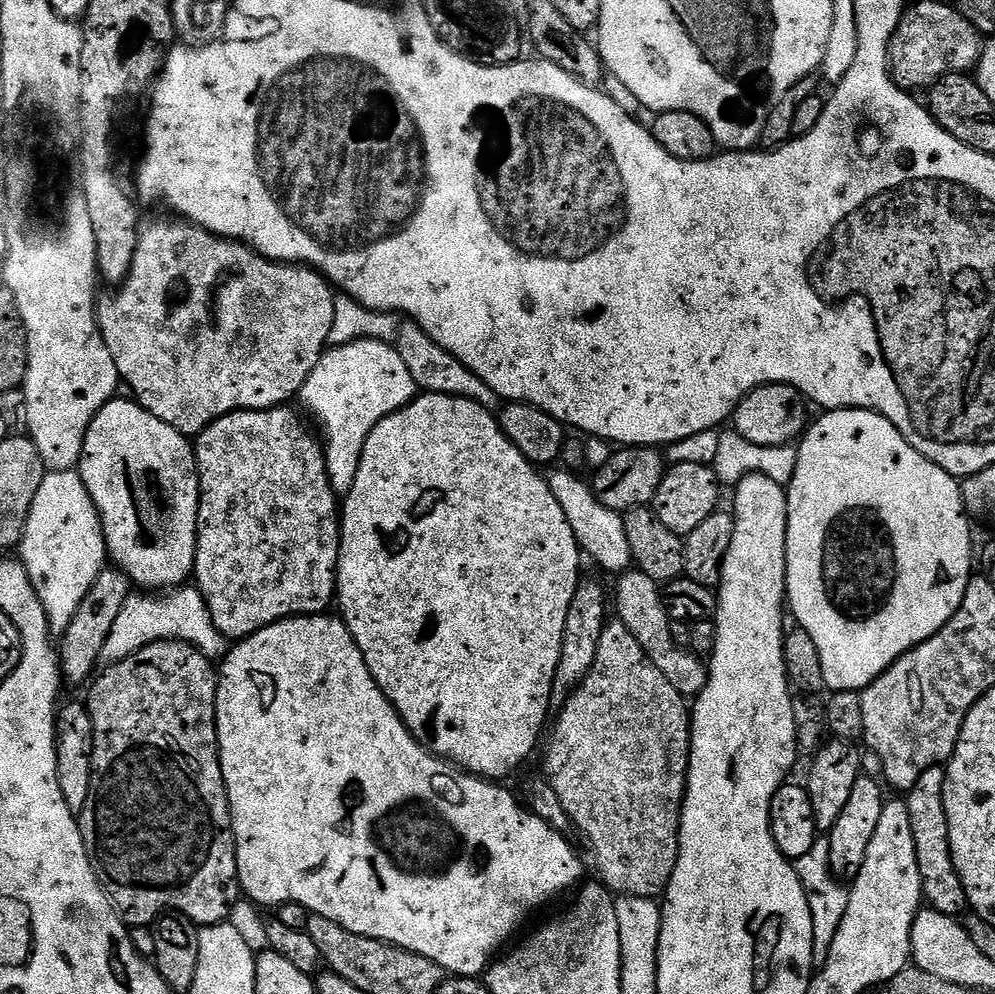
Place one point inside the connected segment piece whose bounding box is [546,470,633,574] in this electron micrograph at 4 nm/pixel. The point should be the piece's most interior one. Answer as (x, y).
(600, 532)

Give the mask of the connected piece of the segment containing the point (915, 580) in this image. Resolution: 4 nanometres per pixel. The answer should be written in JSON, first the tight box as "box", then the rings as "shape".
{"box":[786,408,974,693],"shape":[[[834,408],[825,411],[823,415],[824,417],[817,424],[815,421],[805,431],[802,439],[799,441],[798,447],[796,448],[797,469],[794,470],[793,480],[786,485],[786,491],[788,493],[788,533],[786,534],[786,582],[788,583],[788,591],[786,593],[786,604],[790,609],[791,619],[793,616],[796,619],[795,623],[798,627],[806,630],[806,634],[810,634],[810,639],[814,642],[815,648],[818,649],[818,658],[822,658],[822,678],[824,679],[825,689],[831,690],[833,693],[861,693],[865,688],[869,688],[898,658],[902,658],[912,648],[916,648],[922,642],[930,639],[934,634],[938,634],[938,630],[942,630],[942,626],[946,626],[946,622],[950,622],[950,618],[954,618],[954,614],[962,606],[962,598],[966,594],[968,581],[974,575],[974,548],[972,552],[971,528],[973,525],[970,523],[968,513],[964,511],[964,499],[960,493],[961,481],[957,477],[949,474],[946,470],[942,470],[942,466],[930,462],[930,458],[926,458],[918,450],[914,450],[914,446],[910,446],[910,442],[906,442],[906,438],[902,438],[899,430],[885,416],[880,416],[878,413],[871,412],[865,408]]]}

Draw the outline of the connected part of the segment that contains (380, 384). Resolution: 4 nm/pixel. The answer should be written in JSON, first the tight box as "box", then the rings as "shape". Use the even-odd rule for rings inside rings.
{"box":[298,340,417,497],"shape":[[[355,340],[329,347],[320,355],[318,366],[314,366],[310,378],[306,378],[298,400],[308,407],[307,415],[320,423],[328,477],[337,497],[347,496],[350,486],[354,486],[370,430],[374,430],[382,418],[405,408],[417,395],[414,378],[410,378],[402,354],[398,354],[392,344]]]}

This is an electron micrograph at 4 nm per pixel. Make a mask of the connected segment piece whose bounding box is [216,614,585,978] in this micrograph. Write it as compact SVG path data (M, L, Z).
M332 614L292 616L289 620L279 620L276 624L266 626L262 630L255 632L254 635L233 643L223 657L222 663L224 665L219 665L218 668L216 682L216 733L218 734L218 746L220 747L222 778L226 782L228 805L232 815L232 833L236 839L236 857L238 858L238 878L240 879L241 893L257 906L264 906L264 904L272 904L271 906L297 904L306 909L311 915L330 918L330 922L338 922L343 928L350 930L354 934L362 934L366 938L380 940L383 944L393 944L396 948L404 948L422 958L430 958L430 962L434 962L438 967L443 968L445 973L451 974L453 977L483 977L493 963L494 957L501 951L499 948L511 938L516 924L522 923L524 916L530 915L535 908L546 907L548 900L558 899L563 892L570 891L572 887L575 889L585 879L585 877L583 878L584 864L580 861L579 854L572 849L571 842L567 840L569 837L563 832L554 830L546 822L542 822L542 818L538 818L531 810L525 807L518 799L518 796L518 801L516 801L515 794L507 792L503 788L505 786L503 783L486 780L483 776L474 776L471 772L465 772L464 769L457 768L455 764L435 756L427 748L421 746L410 734L410 730L404 725L402 718L386 698L386 694L382 694L378 682L374 682L374 674L370 674L370 670L366 666L366 658L362 658L362 650L358 650L358 642L354 642L354 638L344 624L343 619L333 616Z

